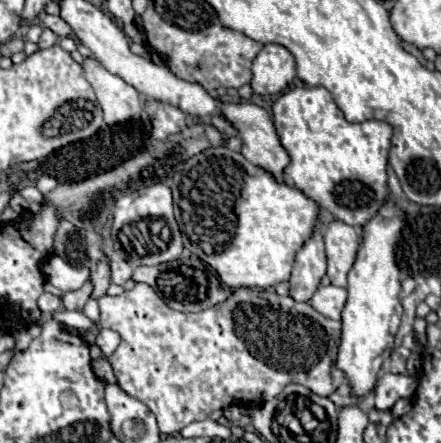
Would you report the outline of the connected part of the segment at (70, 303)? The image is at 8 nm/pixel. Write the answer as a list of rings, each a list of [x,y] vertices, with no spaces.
[[[84,283],[78,291],[70,291],[70,293],[64,293],[62,295],[62,305],[64,309],[68,311],[82,311],[86,301],[90,299],[90,293],[92,293],[92,283]]]

